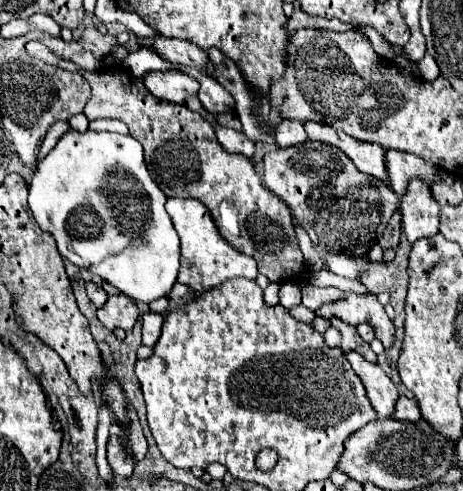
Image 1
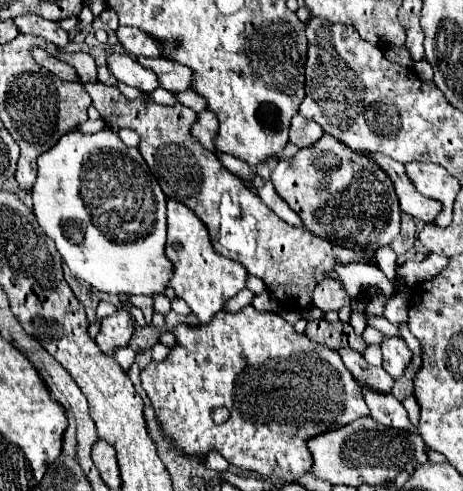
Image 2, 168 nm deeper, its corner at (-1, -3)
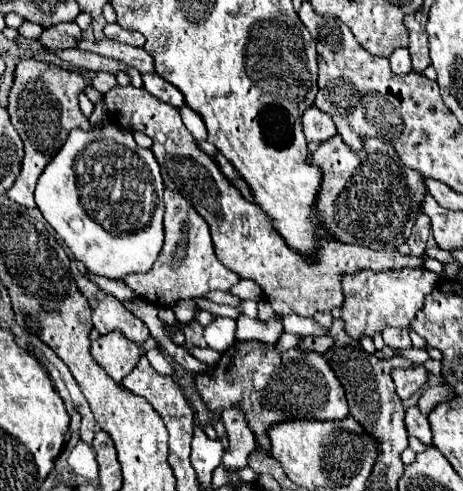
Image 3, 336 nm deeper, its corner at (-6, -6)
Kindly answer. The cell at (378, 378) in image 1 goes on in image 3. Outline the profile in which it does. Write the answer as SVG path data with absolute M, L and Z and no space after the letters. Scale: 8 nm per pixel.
M413 406L405 412L405 426L407 426L407 432L417 436L423 444L433 442L433 432L431 432L429 418L417 406Z

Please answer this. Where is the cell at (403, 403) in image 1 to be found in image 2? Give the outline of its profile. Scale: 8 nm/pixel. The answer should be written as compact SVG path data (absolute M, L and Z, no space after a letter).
M414 395L406 397L406 399L402 401L402 405L404 405L404 409L408 411L410 423L416 427L416 425L418 425L418 413L420 413L420 409L418 409L418 403L416 403L416 397L414 397Z

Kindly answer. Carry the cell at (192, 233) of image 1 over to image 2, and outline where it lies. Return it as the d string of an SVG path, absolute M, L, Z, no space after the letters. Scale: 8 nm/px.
M168 199L168 241L166 253L174 263L174 277L170 281L172 289L178 297L182 297L188 307L198 315L200 323L206 323L214 313L224 309L226 301L230 301L238 291L246 287L248 271L242 263L232 261L212 249L212 241L206 225L190 211L184 203L176 199Z

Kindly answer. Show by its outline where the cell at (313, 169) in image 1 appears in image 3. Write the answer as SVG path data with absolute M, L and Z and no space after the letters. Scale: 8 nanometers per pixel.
M333 136L313 152L311 162L323 170L317 212L337 240L371 250L395 250L411 236L427 188L423 174L405 168L391 144L365 138L363 152L355 152L339 136Z

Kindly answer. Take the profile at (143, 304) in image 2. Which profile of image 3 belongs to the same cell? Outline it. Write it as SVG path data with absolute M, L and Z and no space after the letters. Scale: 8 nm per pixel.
M85 272L85 276L91 280L91 282L97 282L107 294L113 294L117 300L137 300L139 296L123 282L123 280L109 280L109 278L103 278L103 276L93 276L89 272Z

